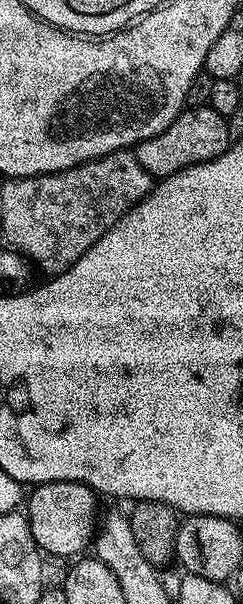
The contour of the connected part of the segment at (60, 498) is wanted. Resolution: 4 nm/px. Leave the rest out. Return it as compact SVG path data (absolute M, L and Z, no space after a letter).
M60 480L38 484L30 492L33 493L27 496L27 515L38 548L48 555L50 552L53 556L80 557L84 553L81 551L90 547L99 527L98 497L93 489L74 480Z

